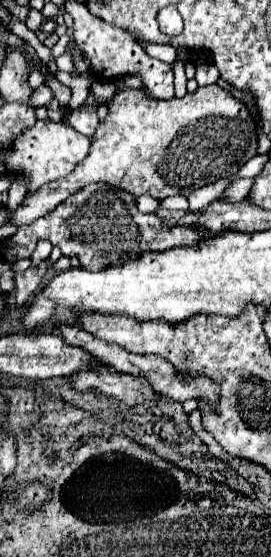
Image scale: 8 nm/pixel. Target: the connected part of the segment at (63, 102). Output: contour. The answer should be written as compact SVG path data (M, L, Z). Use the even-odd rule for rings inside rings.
M46 75L46 81L44 81L46 85L50 85L50 89L54 91L54 95L56 95L56 99L60 101L60 107L68 107L68 103L70 103L70 97L72 97L72 89L70 87L66 87L66 85L62 85L58 79L54 79L52 75Z

